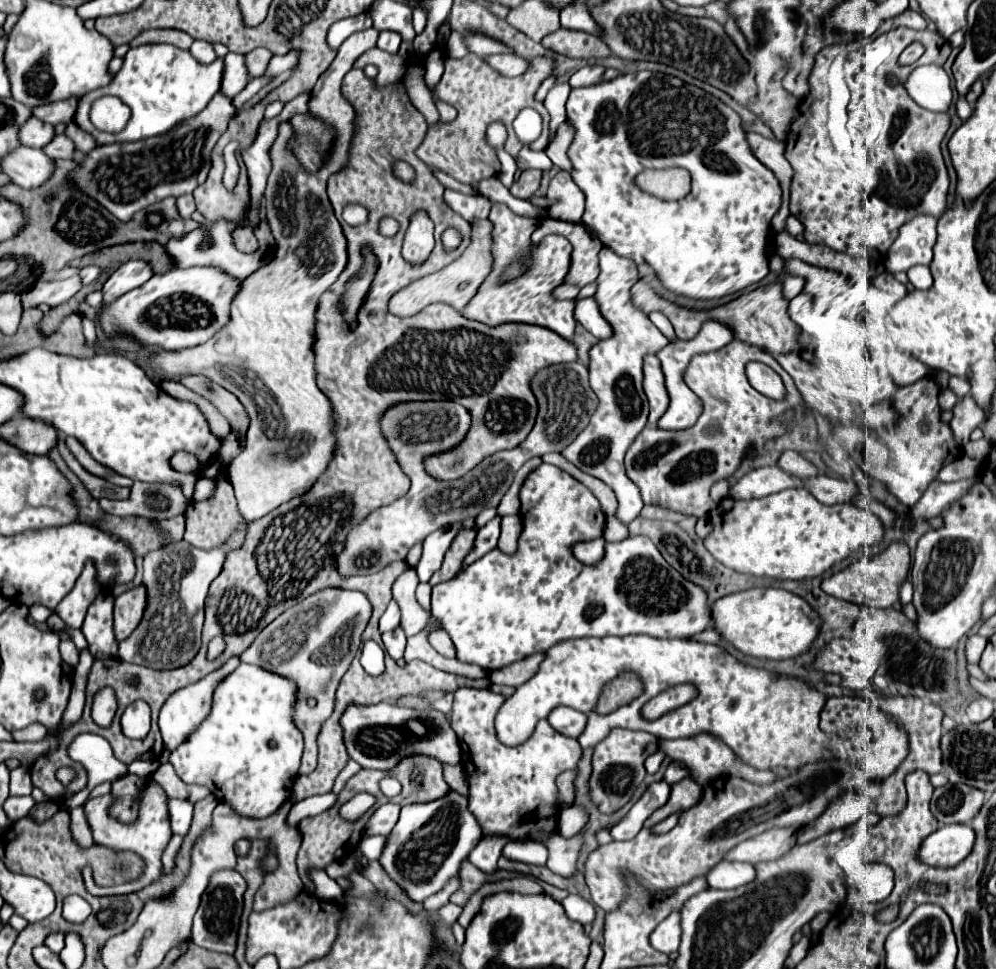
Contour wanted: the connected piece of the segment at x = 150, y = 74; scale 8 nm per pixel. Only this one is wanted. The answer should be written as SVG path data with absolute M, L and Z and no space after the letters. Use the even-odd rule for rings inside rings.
M140 45L124 55L122 69L114 75L110 85L98 87L98 91L90 91L90 95L82 95L82 99L78 99L74 123L82 131L90 133L98 145L140 141L146 137L162 135L180 121L186 121L196 113L200 113L206 107L206 103L220 91L220 77L222 77L222 59L216 59L210 65L202 65L190 55L190 51L182 51L174 45ZM102 95L118 97L132 111L128 125L118 133L98 131L88 119L92 101L96 101Z

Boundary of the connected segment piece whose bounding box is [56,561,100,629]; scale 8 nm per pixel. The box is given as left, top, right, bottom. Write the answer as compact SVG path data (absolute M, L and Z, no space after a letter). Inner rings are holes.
M88 561L82 575L76 579L76 587L56 607L56 615L64 621L66 627L80 629L86 617L86 611L98 593L100 593L100 587L96 585L96 567L92 561Z

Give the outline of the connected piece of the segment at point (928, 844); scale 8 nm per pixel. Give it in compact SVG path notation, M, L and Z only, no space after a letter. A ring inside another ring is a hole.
M944 825L930 833L918 849L918 859L930 867L954 867L974 847L974 831L968 825Z

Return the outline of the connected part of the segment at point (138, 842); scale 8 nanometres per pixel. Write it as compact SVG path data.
M148 779L146 787L144 787L144 795L142 795L142 807L140 807L140 817L134 825L122 825L118 821L114 821L110 815L108 815L108 807L112 805L112 799L110 795L104 795L104 797L90 797L86 803L84 803L84 815L86 815L86 821L88 821L88 827L92 831L92 839L96 845L102 845L102 847L108 847L108 849L114 849L114 851L132 851L132 853L138 853L144 861L144 871L138 879L134 881L128 881L128 883L122 883L122 885L112 885L112 887L100 887L94 883L92 879L92 869L90 869L90 879L86 883L86 889L90 895L96 895L96 897L104 897L104 895L122 895L122 893L136 893L140 889L144 889L146 885L150 885L154 879L160 877L162 873L162 851L164 847L168 845L170 837L172 837L172 831L170 831L170 815L168 815L168 807L166 807L166 793L162 791L162 787L154 781L154 779Z

